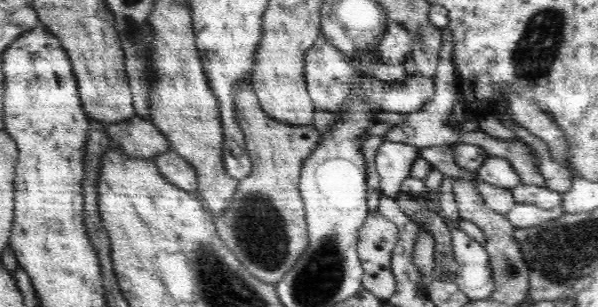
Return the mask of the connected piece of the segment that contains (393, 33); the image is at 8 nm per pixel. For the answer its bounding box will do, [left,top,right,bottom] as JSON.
[378,22,414,65]

